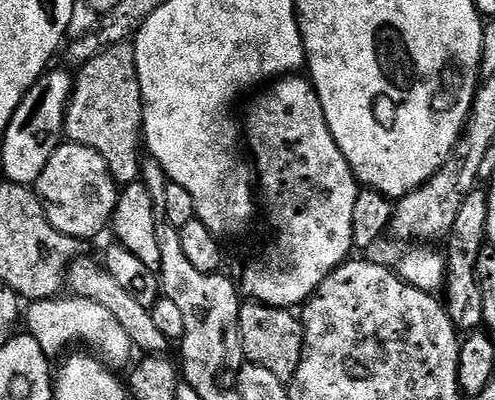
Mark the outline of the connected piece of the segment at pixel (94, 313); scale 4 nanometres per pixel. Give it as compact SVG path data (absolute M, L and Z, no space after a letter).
M75 294L69 296L70 298L66 297L31 301L24 314L24 324L28 326L27 333L35 338L49 360L56 360L68 344L84 342L94 346L93 351L106 365L114 370L121 370L120 368L124 367L134 355L135 348L120 321L106 309L106 306L101 306L98 302L82 299Z

